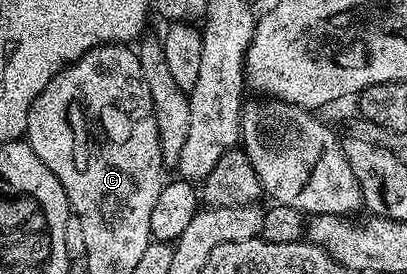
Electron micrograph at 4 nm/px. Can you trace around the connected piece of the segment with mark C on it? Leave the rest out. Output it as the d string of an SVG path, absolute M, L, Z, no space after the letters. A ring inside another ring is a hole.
M128 44L95 46L77 62L59 70L54 80L46 84L30 118L34 128L26 134L28 147L58 176L71 213L82 220L82 232L86 236L84 258L89 258L92 250L132 250L136 254L136 238L152 238L150 212L166 181L162 148L158 144L158 120L154 116L150 88L146 88L140 71L139 53ZM72 113L76 113L76 126L60 126L60 121L71 120Z

